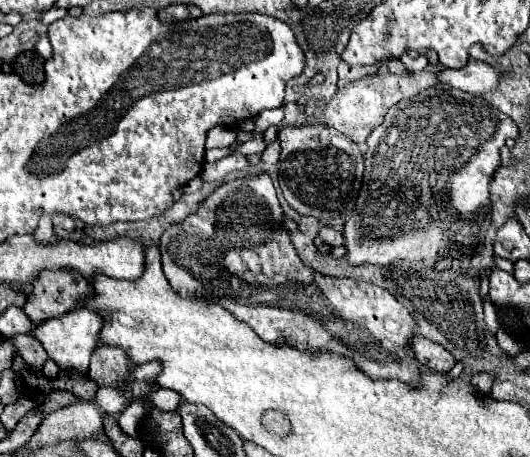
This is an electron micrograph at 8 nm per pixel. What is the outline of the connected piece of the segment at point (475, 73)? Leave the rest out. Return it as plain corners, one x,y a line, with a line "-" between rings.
469,60
469,64
459,70
443,68
437,72
439,84
445,82
447,86
459,88
469,94
481,94
487,92
487,88
495,88
495,76
499,76
499,72
495,72
495,66
475,60

